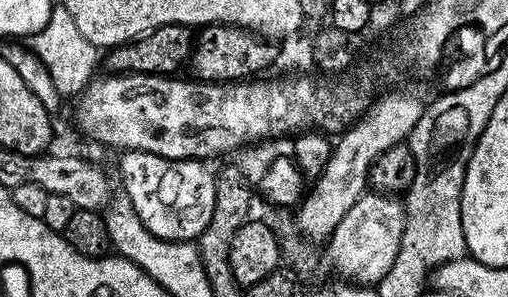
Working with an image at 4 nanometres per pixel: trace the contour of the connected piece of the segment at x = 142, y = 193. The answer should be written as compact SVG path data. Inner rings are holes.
M128 151L122 157L123 171L131 181L132 202L148 231L161 239L198 240L213 221L219 193L217 175L206 167L208 164L202 159L167 159L149 151Z

